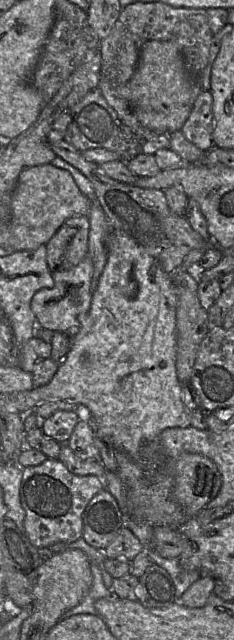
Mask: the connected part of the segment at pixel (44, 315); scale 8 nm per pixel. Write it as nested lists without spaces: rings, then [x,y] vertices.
[[[89,256],[76,266],[54,271],[55,286],[51,289],[41,289],[31,301],[31,310],[36,316],[39,328],[67,333],[72,339],[80,327],[78,315],[87,313],[91,306],[93,272],[94,266]]]

